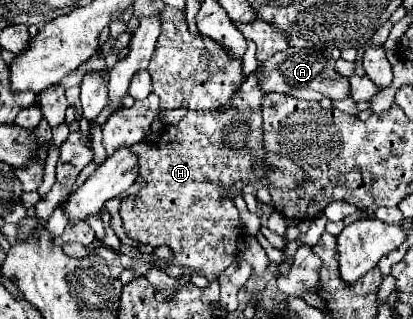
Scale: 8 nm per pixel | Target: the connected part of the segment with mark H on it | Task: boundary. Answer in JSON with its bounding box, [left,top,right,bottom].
[119,72,283,276]

